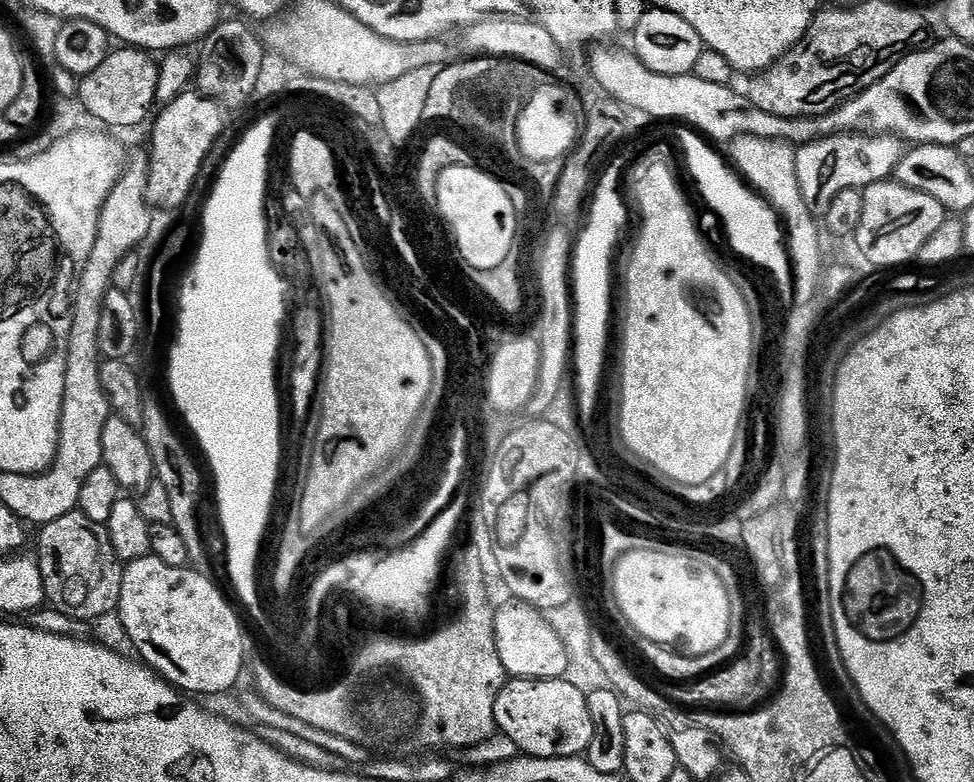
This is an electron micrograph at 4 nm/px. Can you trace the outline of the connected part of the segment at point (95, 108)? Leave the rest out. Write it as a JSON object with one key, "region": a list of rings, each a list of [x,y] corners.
{"region":[[[131,46],[117,49],[109,51],[106,62],[94,74],[79,81],[78,99],[93,121],[101,120],[108,128],[136,128],[156,104],[160,66],[145,49]]]}

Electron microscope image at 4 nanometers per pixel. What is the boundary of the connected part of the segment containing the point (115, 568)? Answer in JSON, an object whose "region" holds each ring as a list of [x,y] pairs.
{"region":[[[79,510],[66,514],[62,518],[54,518],[54,522],[43,525],[40,532],[40,556],[38,563],[44,579],[44,595],[47,603],[55,611],[66,614],[74,621],[96,620],[107,612],[115,613],[120,607],[120,591],[124,577],[124,564],[112,549],[105,525],[91,521]]]}

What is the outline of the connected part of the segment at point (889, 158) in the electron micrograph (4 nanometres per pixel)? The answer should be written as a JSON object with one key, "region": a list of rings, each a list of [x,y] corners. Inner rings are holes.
{"region":[[[837,134],[812,140],[796,148],[796,169],[798,170],[798,186],[802,190],[802,198],[813,216],[820,218],[828,213],[834,198],[842,194],[842,190],[851,188],[865,189],[879,180],[887,180],[893,175],[898,162],[904,156],[905,145],[895,136],[866,136],[863,134]]]}

